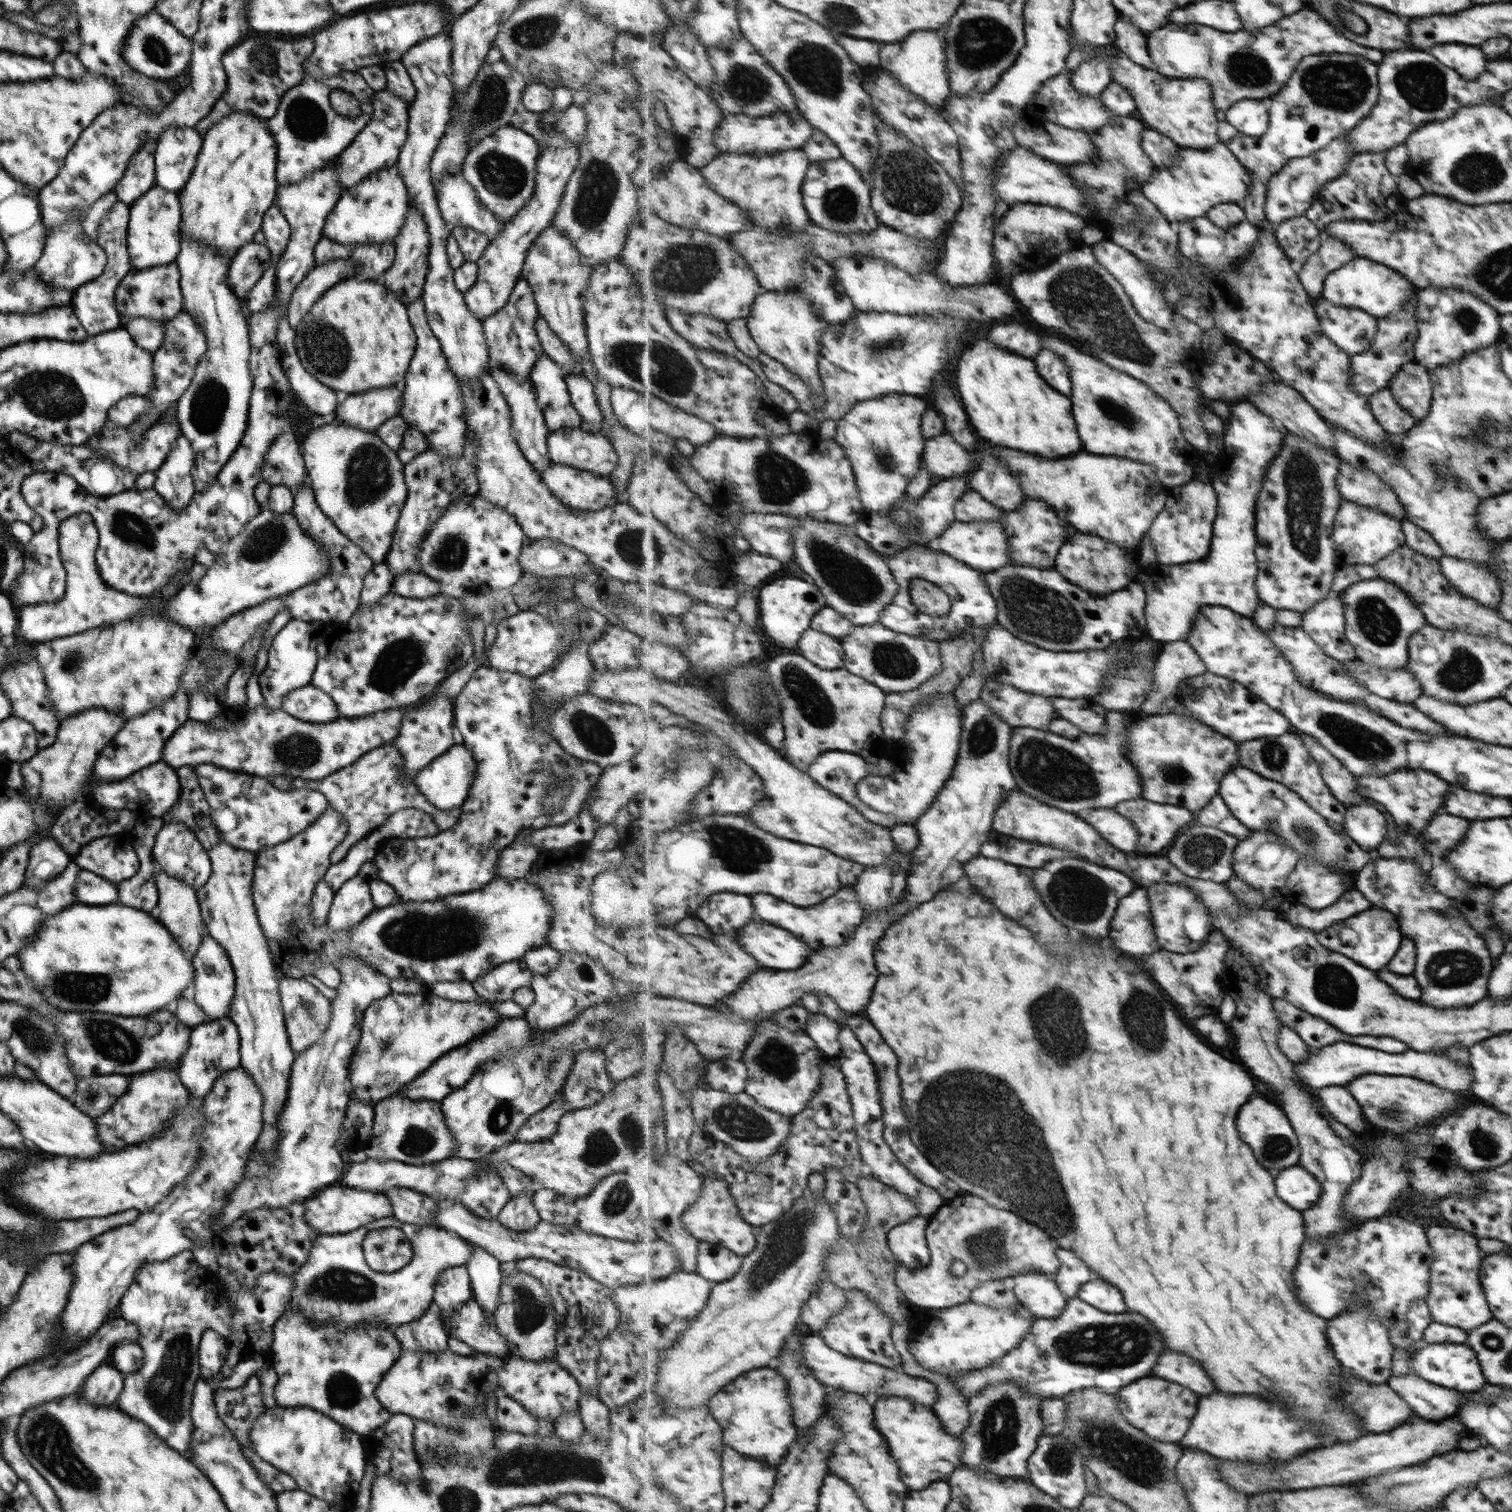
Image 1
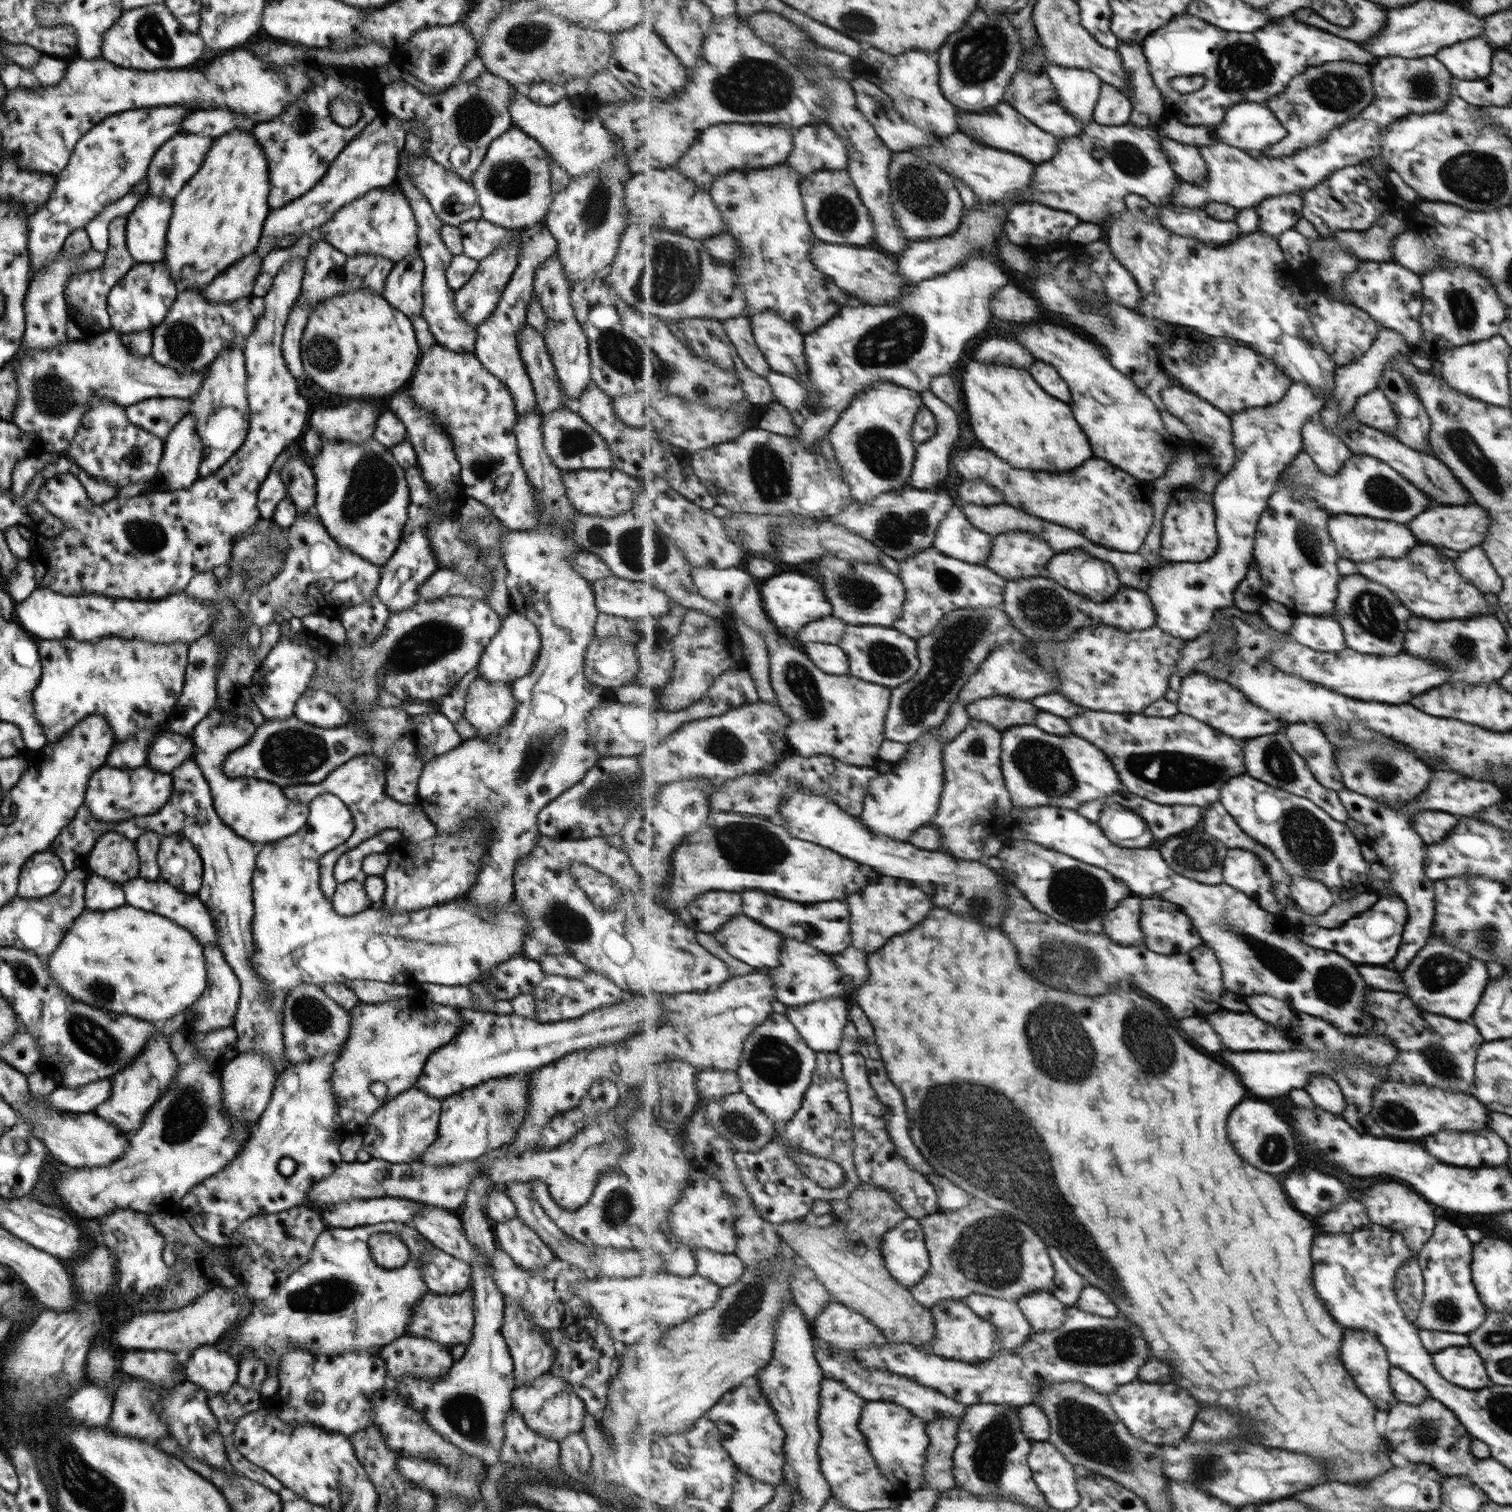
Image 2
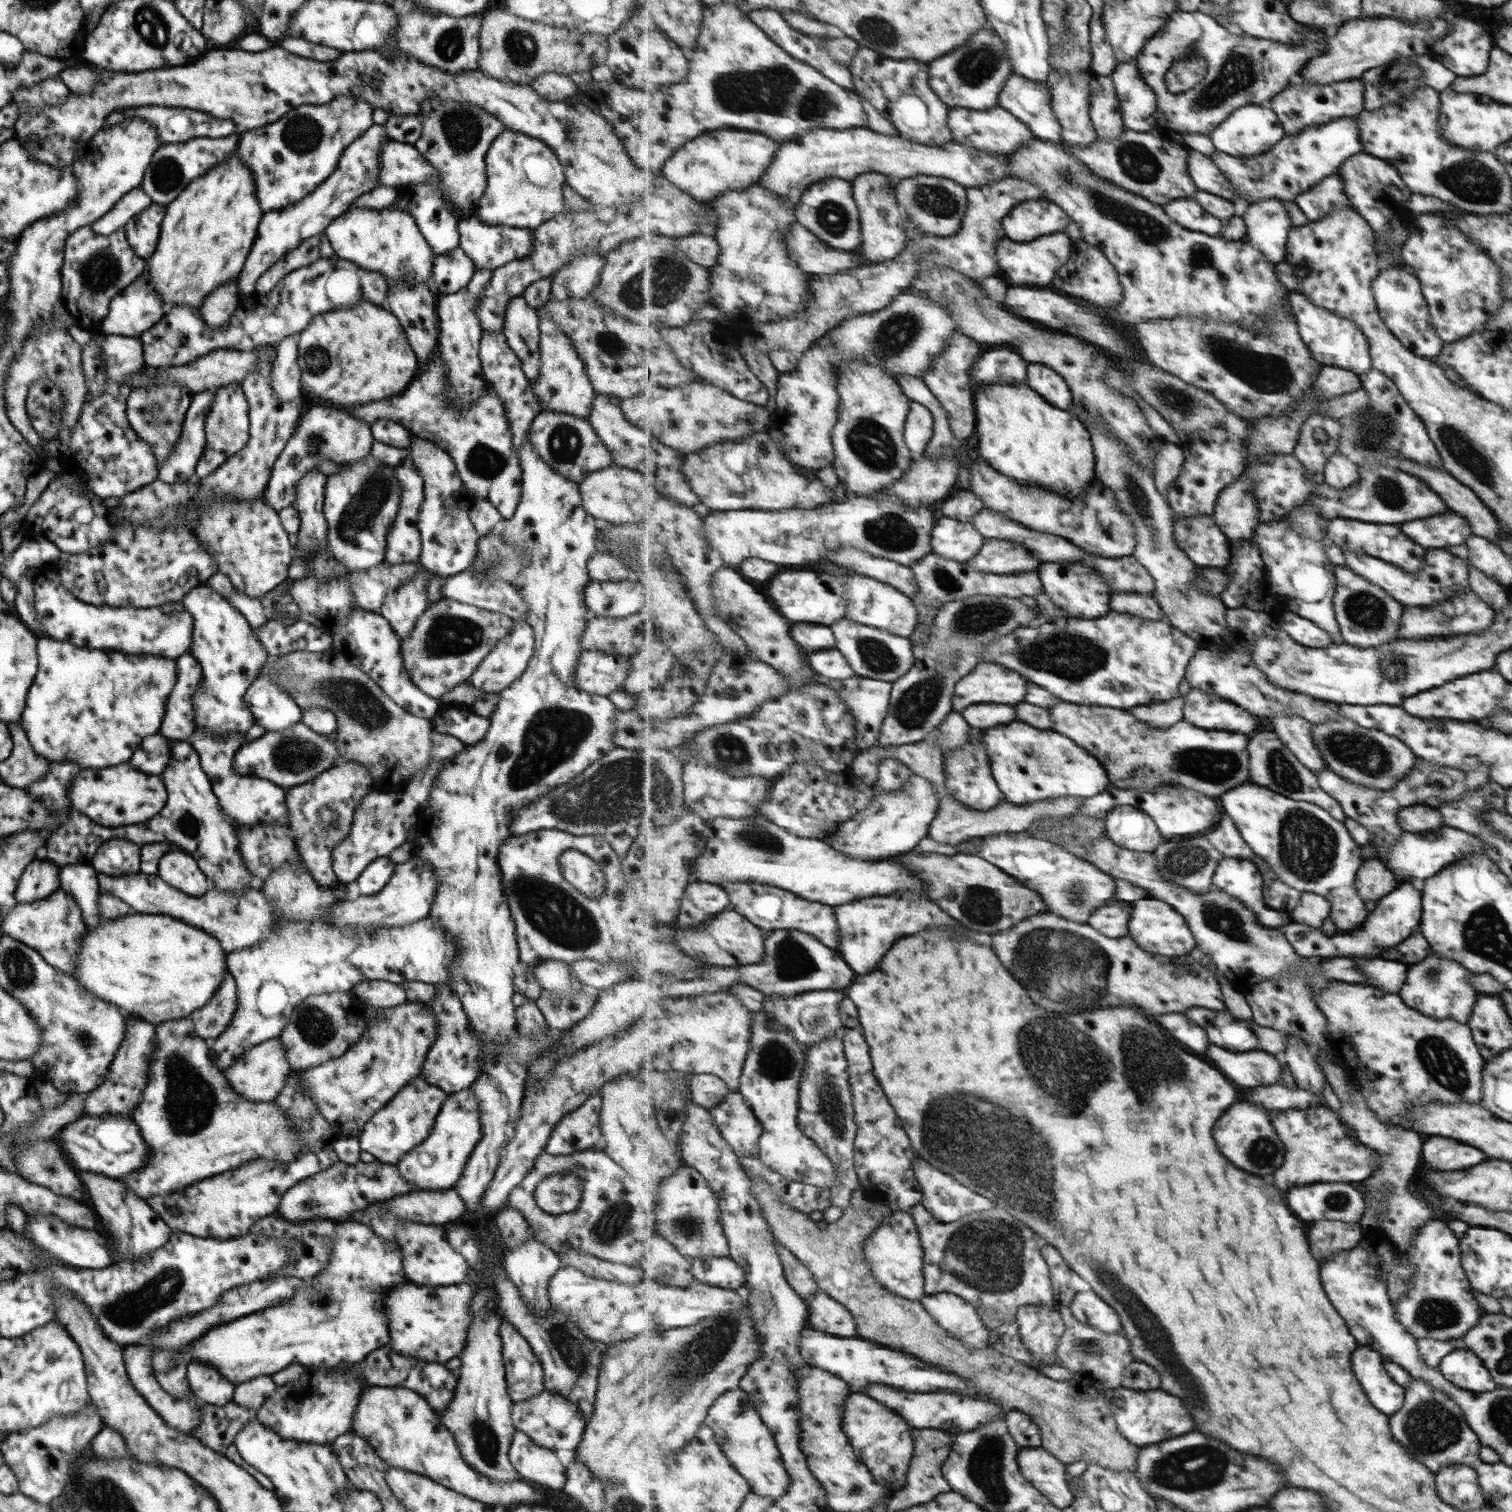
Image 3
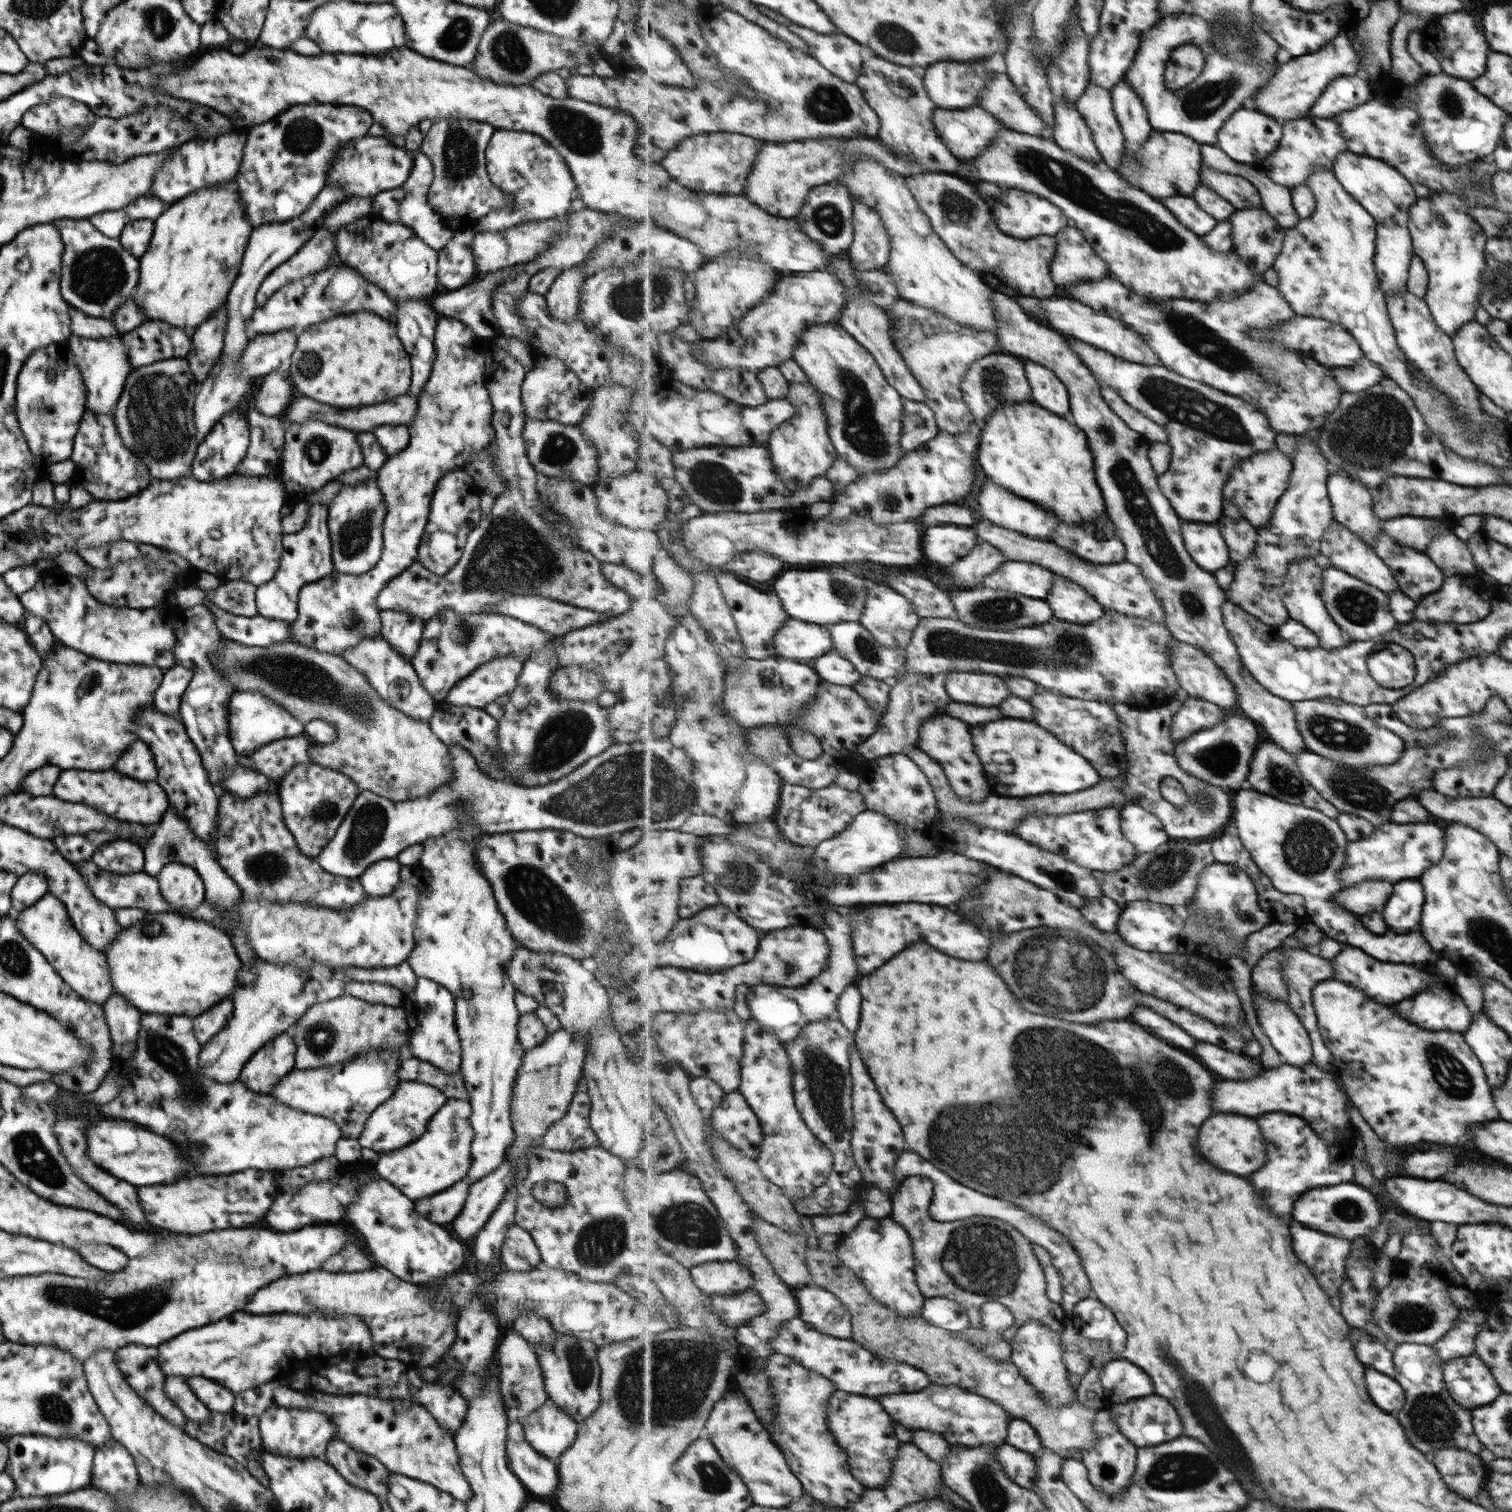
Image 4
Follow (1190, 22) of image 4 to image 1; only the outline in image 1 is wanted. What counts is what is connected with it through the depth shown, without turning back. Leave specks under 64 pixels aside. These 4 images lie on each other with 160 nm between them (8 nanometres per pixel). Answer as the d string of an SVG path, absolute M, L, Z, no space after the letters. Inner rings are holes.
M1307 6L1290 19L1255 32L1223 32L1202 24L1169 22L1159 32L1148 34L1148 44L1157 71L1169 78L1207 79L1213 87L1215 108L1223 111L1245 99L1269 101L1286 86L1306 56L1338 52L1362 56L1376 65L1383 56L1383 51L1339 36L1328 20Z

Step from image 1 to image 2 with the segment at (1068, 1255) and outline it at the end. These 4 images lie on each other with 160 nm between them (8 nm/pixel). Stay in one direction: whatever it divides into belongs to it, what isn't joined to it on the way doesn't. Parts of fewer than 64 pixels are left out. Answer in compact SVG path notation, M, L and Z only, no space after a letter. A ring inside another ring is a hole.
M1051 1246L1050 1257L1054 1261L1056 1270L1055 1286L1052 1293L1058 1296L1058 1299L1063 1301L1067 1307L1077 1304L1079 1297L1082 1295L1083 1289L1090 1285L1086 1276L1077 1272L1070 1261L1062 1255L1062 1252L1057 1248Z

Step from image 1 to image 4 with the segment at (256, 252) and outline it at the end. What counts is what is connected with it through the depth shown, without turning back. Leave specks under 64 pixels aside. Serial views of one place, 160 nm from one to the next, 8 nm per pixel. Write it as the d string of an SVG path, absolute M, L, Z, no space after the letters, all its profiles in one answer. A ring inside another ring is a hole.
M222 304L207 320L201 322L191 335L190 349L185 359L200 384L210 372L212 364L220 357L226 320L226 310Z

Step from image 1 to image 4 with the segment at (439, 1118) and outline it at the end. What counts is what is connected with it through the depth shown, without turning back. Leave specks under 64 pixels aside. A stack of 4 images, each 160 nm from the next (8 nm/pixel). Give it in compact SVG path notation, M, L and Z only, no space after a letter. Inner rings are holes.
M411 1080L399 1081L391 1097L387 1098L383 1104L379 1104L369 1114L363 1131L356 1139L359 1147L367 1148L381 1155L387 1154L387 1152L395 1152L395 1150L407 1146L427 1130L427 1122L431 1120L431 1116L435 1115L439 1107L445 1104L445 1100L445 1095L433 1086Z

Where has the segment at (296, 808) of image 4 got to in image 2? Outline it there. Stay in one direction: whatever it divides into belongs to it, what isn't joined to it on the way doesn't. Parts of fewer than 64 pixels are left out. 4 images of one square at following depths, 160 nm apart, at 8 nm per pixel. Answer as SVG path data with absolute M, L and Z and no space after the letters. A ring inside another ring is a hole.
M359 755L346 760L343 764L334 768L317 784L295 784L282 787L283 794L293 804L303 803L307 807L317 795L323 793L332 794L347 807L352 816L354 827L349 838L318 858L319 890L321 890L321 893L327 900L331 900L336 888L332 867L336 863L338 856L342 852L357 846L357 844L363 842L372 834L379 832L379 830L395 828L402 834L402 840L411 843L417 843L436 835L435 825L427 818L427 815L417 802L414 804L399 804L385 794L386 767L384 760L381 758L373 757L372 755Z

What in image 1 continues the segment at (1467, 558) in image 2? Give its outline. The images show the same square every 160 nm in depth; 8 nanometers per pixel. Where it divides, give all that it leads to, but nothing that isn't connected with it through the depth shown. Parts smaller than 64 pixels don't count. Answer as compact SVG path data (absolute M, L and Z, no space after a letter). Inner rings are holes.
M1445 555L1438 560L1449 584L1462 595L1475 599L1481 606L1496 608L1500 601L1500 585L1485 567Z

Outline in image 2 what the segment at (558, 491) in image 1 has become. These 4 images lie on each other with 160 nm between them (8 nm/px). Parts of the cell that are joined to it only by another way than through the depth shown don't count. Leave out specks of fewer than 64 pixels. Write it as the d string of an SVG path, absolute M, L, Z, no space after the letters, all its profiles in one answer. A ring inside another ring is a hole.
M615 468L562 473L562 483L567 500L575 511L591 516L611 518L633 509L636 492L640 491L639 479Z

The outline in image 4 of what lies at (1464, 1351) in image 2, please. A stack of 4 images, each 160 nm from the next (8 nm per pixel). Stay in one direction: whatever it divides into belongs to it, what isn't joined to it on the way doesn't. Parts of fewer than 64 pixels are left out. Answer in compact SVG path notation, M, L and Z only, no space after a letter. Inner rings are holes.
M1475 1354L1446 1360L1441 1371L1447 1392L1463 1408L1485 1406L1501 1393L1493 1374Z

